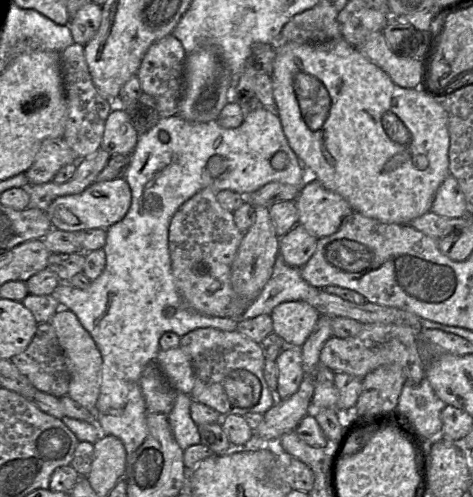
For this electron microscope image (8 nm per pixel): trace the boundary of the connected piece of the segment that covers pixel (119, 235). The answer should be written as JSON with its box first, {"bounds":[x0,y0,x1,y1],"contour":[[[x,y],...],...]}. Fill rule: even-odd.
{"bounds":[52,106,308,456],"contour":[[[263,106],[247,113],[243,123],[237,128],[222,128],[217,120],[189,122],[179,115],[160,118],[156,125],[139,135],[135,149],[130,155],[130,163],[124,178],[131,189],[131,205],[125,217],[106,230],[106,243],[103,248],[106,265],[103,272],[91,281],[86,289],[74,288],[67,282],[60,282],[53,291],[52,295],[61,308],[67,308],[77,316],[100,351],[102,367],[100,392],[96,402],[96,425],[102,434],[120,439],[127,456],[132,455],[147,436],[145,401],[139,386],[139,378],[144,367],[156,361],[161,335],[165,332],[174,332],[182,337],[198,328],[235,331],[238,323],[238,319],[203,315],[184,302],[175,284],[169,253],[169,225],[173,215],[183,203],[205,188],[210,188],[214,192],[230,190],[247,197],[271,182],[303,186],[308,173],[293,153],[277,111]],[[277,152],[284,152],[289,160],[287,167],[281,171],[271,166],[271,159]],[[166,306],[175,309],[172,317],[164,315]]]}

